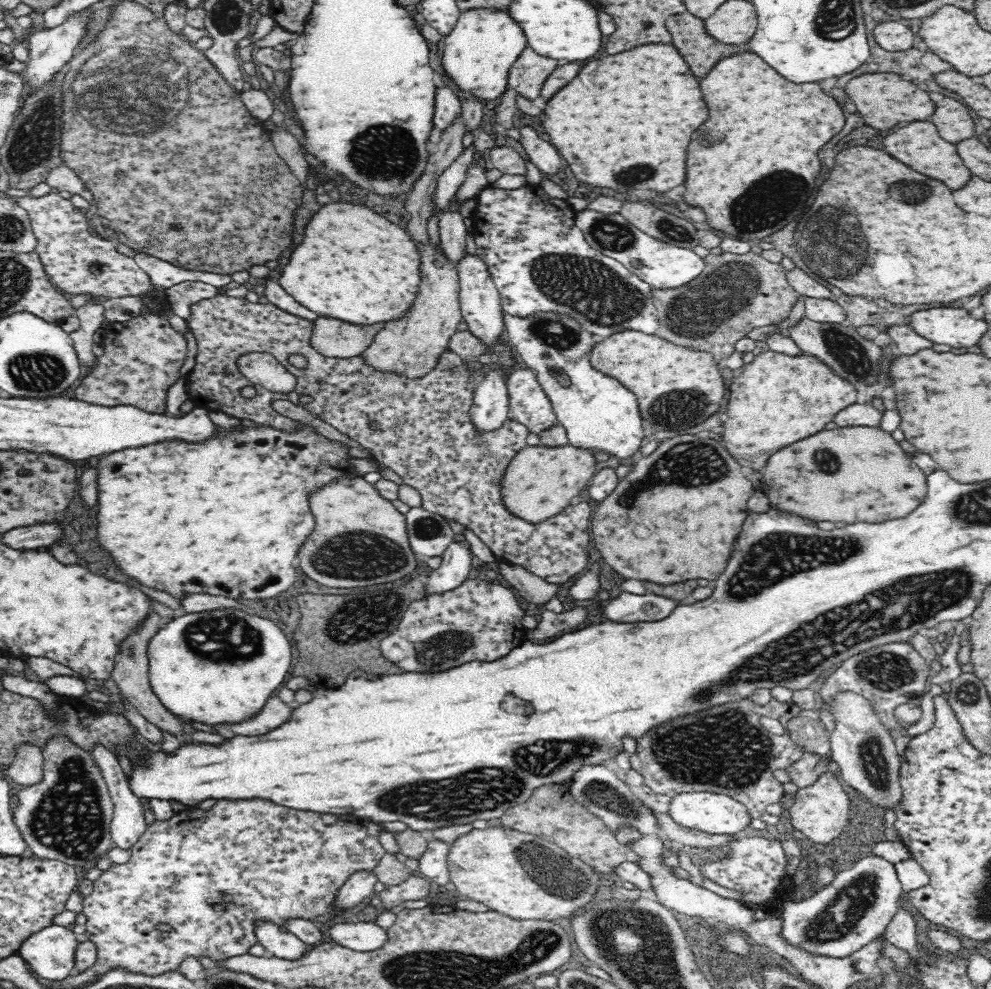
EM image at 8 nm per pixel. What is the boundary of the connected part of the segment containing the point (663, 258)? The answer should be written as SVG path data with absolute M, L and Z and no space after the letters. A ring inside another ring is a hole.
M584 209L575 213L575 225L583 232L588 244L600 253L621 262L628 270L647 282L653 289L670 290L686 286L698 278L705 269L705 262L692 249L648 236L628 222L621 214L602 214Z

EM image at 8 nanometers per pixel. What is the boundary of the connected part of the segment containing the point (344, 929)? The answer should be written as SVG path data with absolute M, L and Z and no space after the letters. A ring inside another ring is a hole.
M372 922L336 923L329 928L332 943L349 950L370 952L386 942L386 930Z

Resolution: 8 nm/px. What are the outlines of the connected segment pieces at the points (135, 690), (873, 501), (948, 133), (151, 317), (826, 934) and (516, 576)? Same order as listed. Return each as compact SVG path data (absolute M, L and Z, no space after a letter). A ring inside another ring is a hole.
M153 611L152 614L146 618L146 622L142 624L140 632L128 636L128 638L124 640L124 644L120 646L120 651L118 652L118 656L116 656L116 666L114 666L114 670L112 670L111 678L116 683L122 700L129 702L148 722L156 725L162 732L168 732L168 734L172 734L172 736L176 736L176 738L180 736L180 742L194 744L194 740L184 734L181 720L177 719L173 714L170 714L168 710L161 705L159 698L153 693L149 683L147 648L150 639L158 630L161 630L160 615Z
M850 426L822 430L812 438L778 450L768 460L762 474L762 490L768 495L772 508L797 514L814 522L828 520L846 524L880 523L904 518L920 502L924 502L928 492L927 474L915 464L912 456L902 449L891 433L880 427Z
M944 98L936 102L936 110L930 118L932 124L936 124L940 138L956 144L966 138L972 138L975 135L974 122L968 113L968 110L960 102L952 98Z
M143 312L128 322L114 322L103 328L100 345L104 352L96 356L96 364L88 375L80 380L80 386L74 388L74 399L96 403L102 406L135 406L152 414L167 414L166 405L168 390L182 375L180 369L188 358L186 338L180 335L168 319L157 314Z
M870 855L859 859L849 870L836 872L834 880L809 898L797 903L786 901L782 918L782 933L785 938L813 954L824 954L832 957L843 957L860 950L870 940L874 940L885 931L885 926L899 910L898 901L904 887L897 876L895 864L882 856Z
M495 558L498 577L506 581L517 594L527 599L527 603L544 605L556 595L559 585L546 582L526 567Z

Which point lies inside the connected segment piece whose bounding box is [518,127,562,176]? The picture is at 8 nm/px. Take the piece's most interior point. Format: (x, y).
(542, 154)

